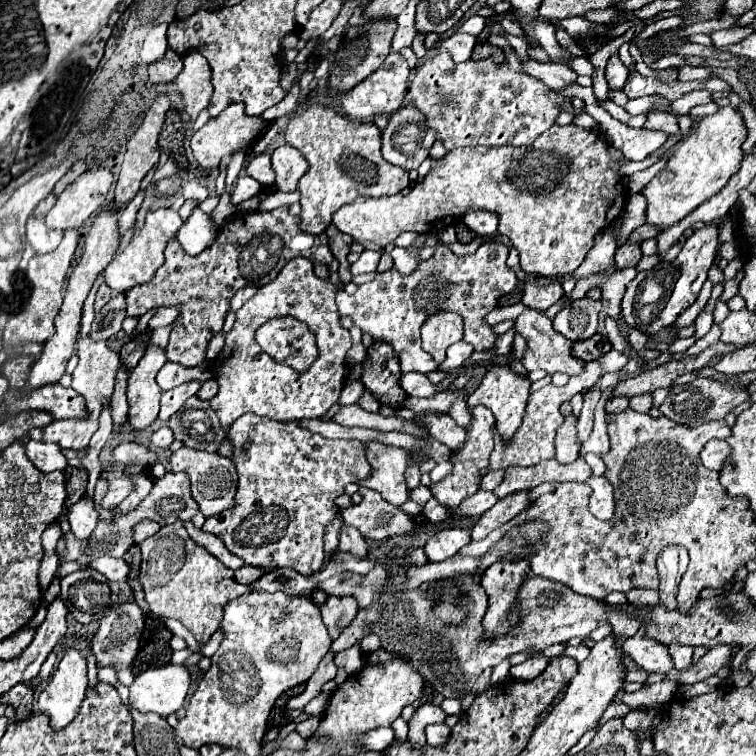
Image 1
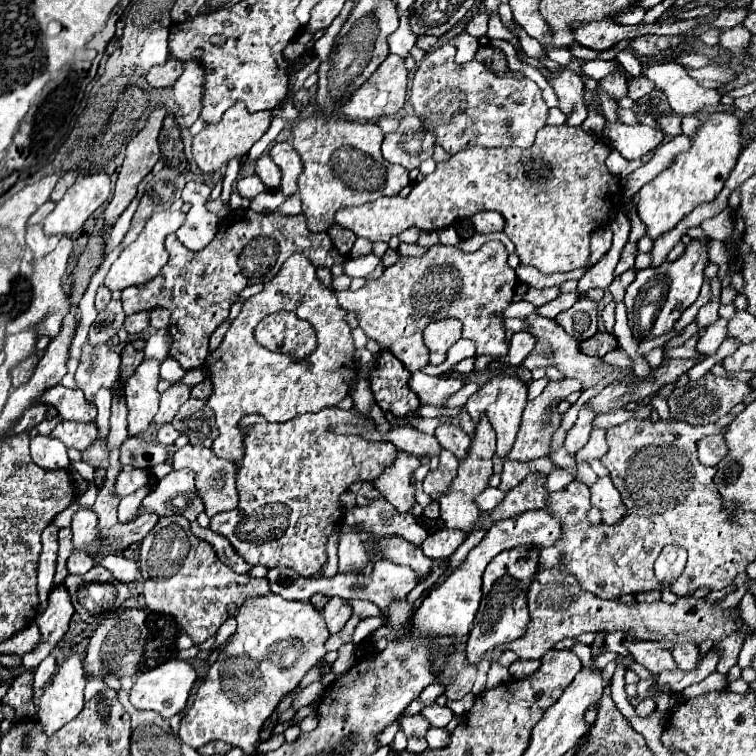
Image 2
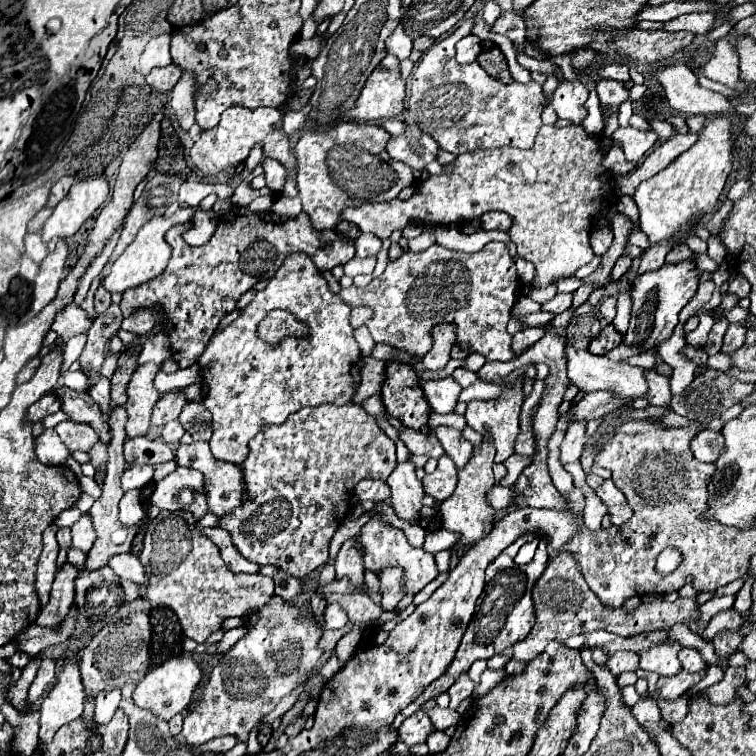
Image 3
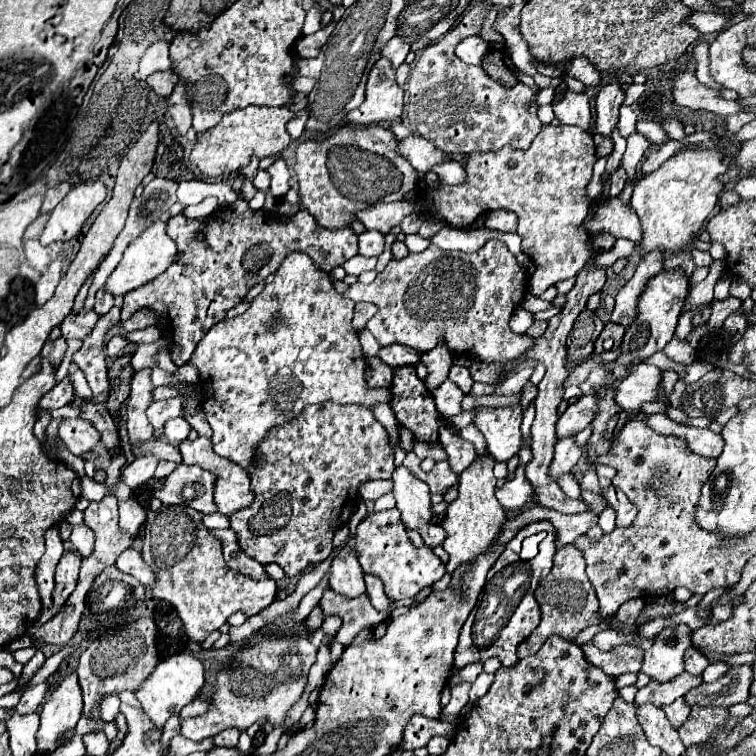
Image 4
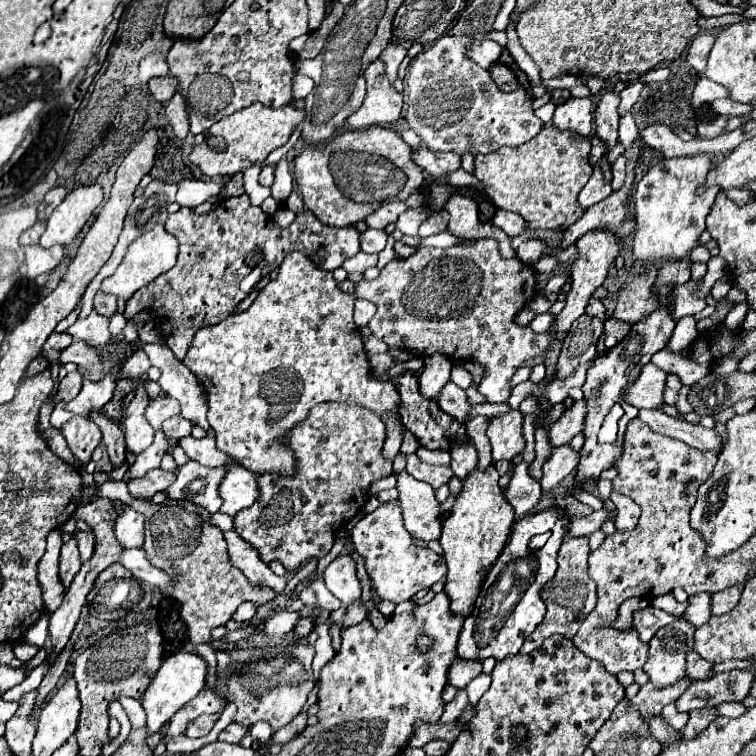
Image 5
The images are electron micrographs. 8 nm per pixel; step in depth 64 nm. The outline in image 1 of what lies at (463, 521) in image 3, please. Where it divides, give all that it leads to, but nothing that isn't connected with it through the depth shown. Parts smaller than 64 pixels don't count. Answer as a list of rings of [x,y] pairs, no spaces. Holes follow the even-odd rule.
[[[476,406],[476,408],[470,408],[470,414],[472,414],[472,424],[468,428],[468,436],[466,436],[466,444],[462,450],[458,450],[456,454],[452,454],[452,462],[454,462],[454,470],[448,478],[444,478],[442,482],[438,484],[432,484],[428,474],[422,476],[422,484],[428,486],[434,494],[434,498],[448,508],[448,516],[450,518],[456,518],[460,520],[462,516],[456,512],[456,506],[462,504],[462,500],[466,500],[468,496],[476,494],[480,490],[480,480],[482,480],[482,470],[490,464],[488,458],[494,450],[494,418],[490,414],[490,410],[486,410],[486,406]]]

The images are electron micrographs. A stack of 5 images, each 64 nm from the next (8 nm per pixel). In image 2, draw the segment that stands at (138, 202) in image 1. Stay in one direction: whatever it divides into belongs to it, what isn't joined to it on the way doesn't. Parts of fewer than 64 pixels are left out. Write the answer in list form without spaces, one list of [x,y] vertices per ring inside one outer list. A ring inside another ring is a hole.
[[[135,197],[132,200],[128,208],[119,216],[112,230],[108,233],[107,236],[110,237],[107,238],[104,258],[106,258],[108,254],[111,253],[117,247],[117,245],[122,242],[126,232],[130,228],[131,219],[136,211],[139,201],[140,198],[138,197]]]

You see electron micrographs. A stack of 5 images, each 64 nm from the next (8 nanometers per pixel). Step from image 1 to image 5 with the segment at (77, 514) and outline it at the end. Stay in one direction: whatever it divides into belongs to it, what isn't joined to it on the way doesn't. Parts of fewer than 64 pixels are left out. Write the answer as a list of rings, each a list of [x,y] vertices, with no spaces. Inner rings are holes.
[[[76,530],[76,532],[78,532],[76,538],[78,538],[78,548],[80,548],[80,560],[86,562],[94,554],[96,540],[94,540],[94,534],[92,532],[82,532],[82,530]]]

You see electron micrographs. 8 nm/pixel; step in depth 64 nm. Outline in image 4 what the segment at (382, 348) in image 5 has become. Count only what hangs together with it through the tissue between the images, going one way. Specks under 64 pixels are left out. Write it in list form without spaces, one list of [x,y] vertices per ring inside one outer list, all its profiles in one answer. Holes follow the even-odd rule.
[[[364,328],[364,330],[360,330],[360,332],[358,332],[358,336],[360,336],[362,348],[364,348],[364,356],[366,356],[366,358],[376,356],[376,354],[378,354],[378,350],[382,348],[382,346],[376,342],[376,338],[374,338],[366,328]]]

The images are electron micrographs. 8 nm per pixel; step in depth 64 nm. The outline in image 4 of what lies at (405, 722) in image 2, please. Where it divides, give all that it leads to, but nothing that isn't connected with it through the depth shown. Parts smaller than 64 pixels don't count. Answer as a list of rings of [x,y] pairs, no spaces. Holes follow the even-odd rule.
[[[414,716],[412,722],[406,726],[404,744],[400,748],[416,750],[416,748],[425,747],[432,736],[444,736],[451,739],[454,734],[456,734],[456,724],[452,722],[440,722],[440,720],[430,720],[424,716]]]

